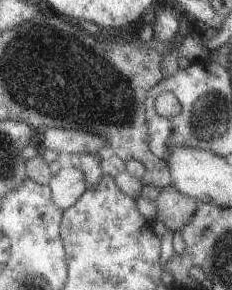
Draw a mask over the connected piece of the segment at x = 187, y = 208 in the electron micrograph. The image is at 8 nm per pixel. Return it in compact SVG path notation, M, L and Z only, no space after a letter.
M172 184L163 187L155 201L157 220L172 231L180 231L192 219L199 202L179 192Z

